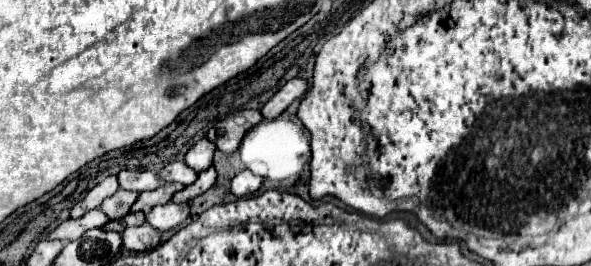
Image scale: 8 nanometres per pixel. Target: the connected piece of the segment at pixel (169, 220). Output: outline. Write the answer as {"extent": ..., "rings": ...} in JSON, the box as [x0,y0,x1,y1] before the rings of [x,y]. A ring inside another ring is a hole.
{"extent":[146,202,190,232],"rings":[[[168,202],[168,204],[162,204],[162,206],[154,206],[148,214],[146,214],[146,222],[164,232],[164,230],[170,230],[170,228],[176,228],[178,224],[182,224],[190,214],[190,206],[188,204],[174,204],[174,202]]]}

